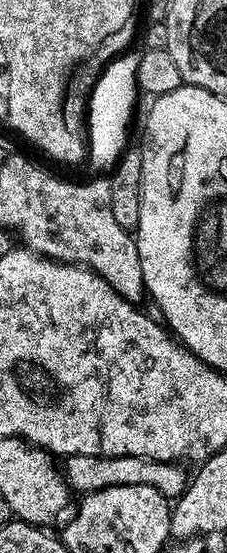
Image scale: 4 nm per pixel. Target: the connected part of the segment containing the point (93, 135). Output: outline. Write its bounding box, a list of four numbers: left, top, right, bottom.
[88,51,139,174]

